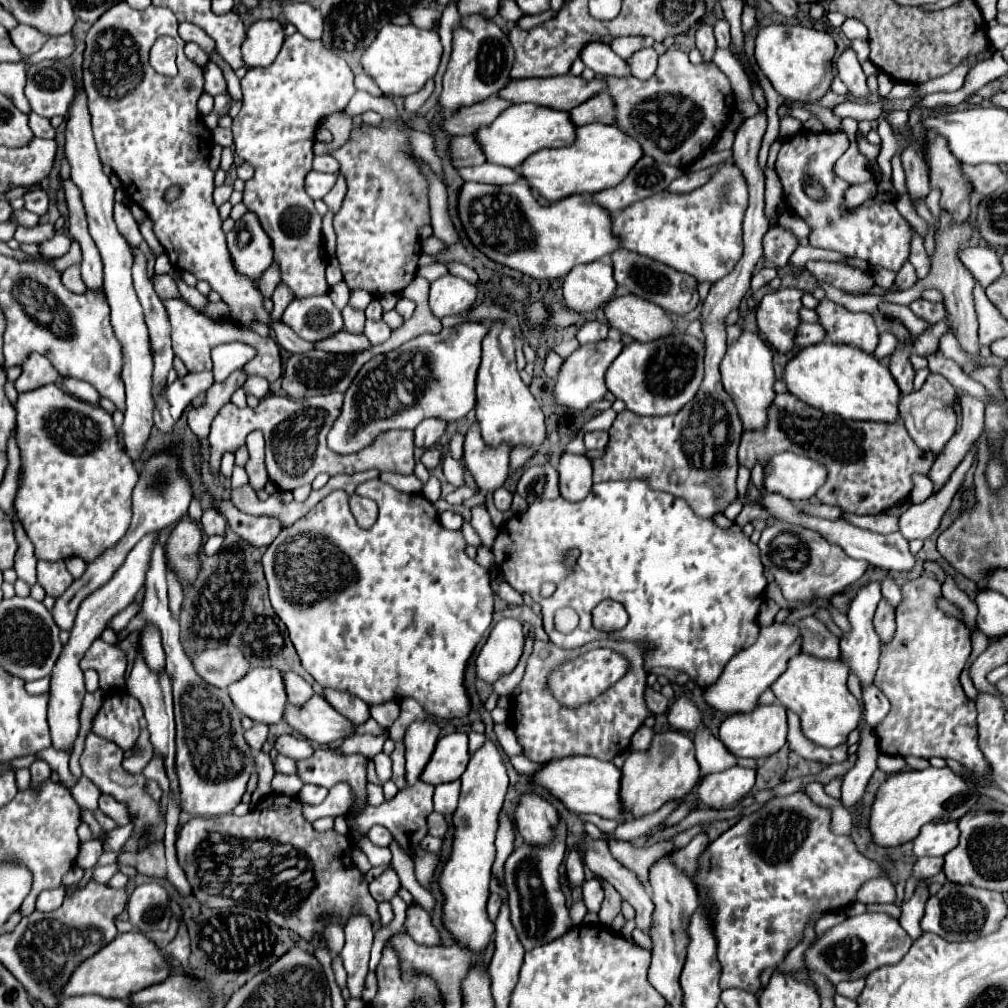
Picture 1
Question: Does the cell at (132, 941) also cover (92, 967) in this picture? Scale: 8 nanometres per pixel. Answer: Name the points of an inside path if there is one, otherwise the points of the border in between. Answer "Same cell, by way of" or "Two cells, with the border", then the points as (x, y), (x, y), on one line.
Same cell, by way of (110, 950)

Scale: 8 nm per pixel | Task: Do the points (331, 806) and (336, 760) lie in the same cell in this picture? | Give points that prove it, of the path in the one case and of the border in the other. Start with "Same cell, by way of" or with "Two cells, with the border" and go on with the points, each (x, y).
Two cells, with the border (329, 790), (334, 785), (339, 785), (340, 783), (347, 783), (351, 787), (352, 806), (351, 809), (344, 815)

